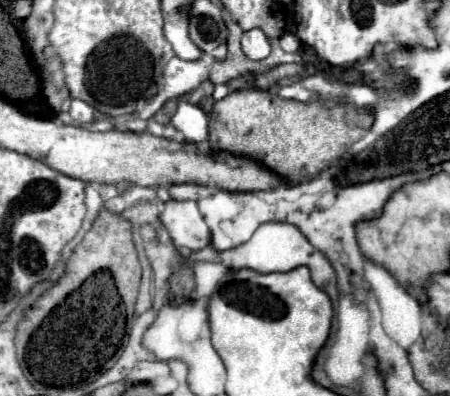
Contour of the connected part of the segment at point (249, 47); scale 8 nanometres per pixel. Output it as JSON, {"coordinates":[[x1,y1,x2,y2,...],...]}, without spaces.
{"coordinates":[[250,29,242,33,242,51,250,57,250,59,266,59,270,53,270,41,264,35,262,29]]}

